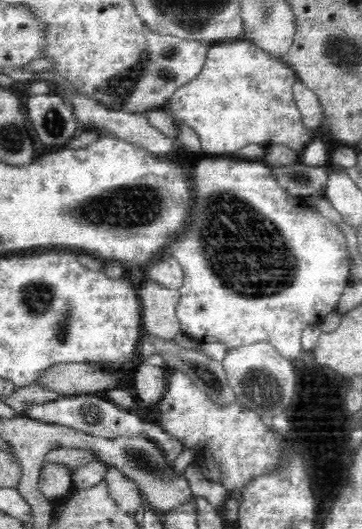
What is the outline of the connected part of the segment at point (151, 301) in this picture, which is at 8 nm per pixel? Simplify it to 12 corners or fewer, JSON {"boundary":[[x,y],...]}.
{"boundary":[[146,280],[138,289],[145,332],[174,340],[179,289]]}

